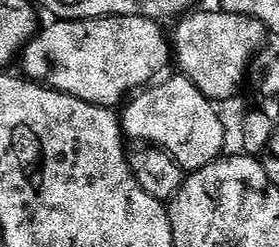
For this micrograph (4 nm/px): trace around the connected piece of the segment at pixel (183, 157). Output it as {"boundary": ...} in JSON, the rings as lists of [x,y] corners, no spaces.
{"boundary":[[[182,75],[158,85],[144,88],[126,102],[121,113],[124,134],[130,140],[132,137],[139,141],[135,143],[152,143],[166,149],[185,171],[200,169],[224,156],[227,129],[215,110],[218,109],[216,102],[209,100],[188,77]]]}

